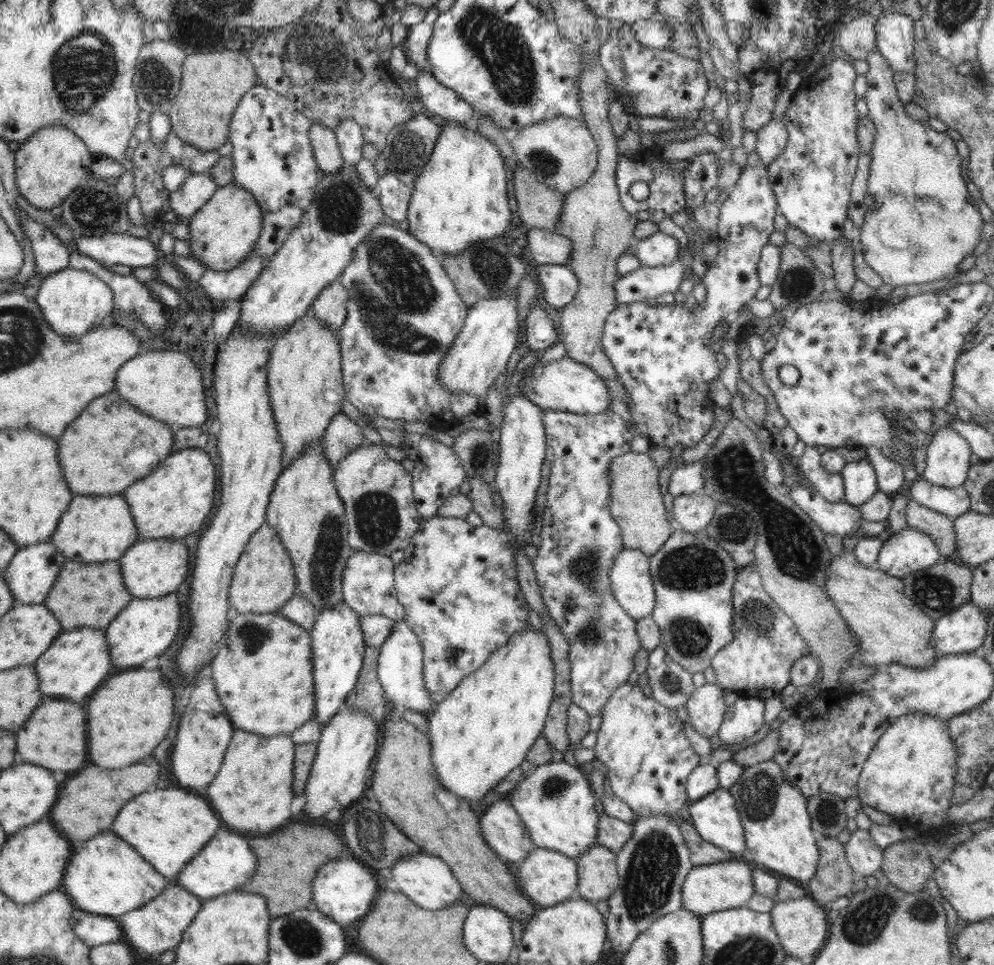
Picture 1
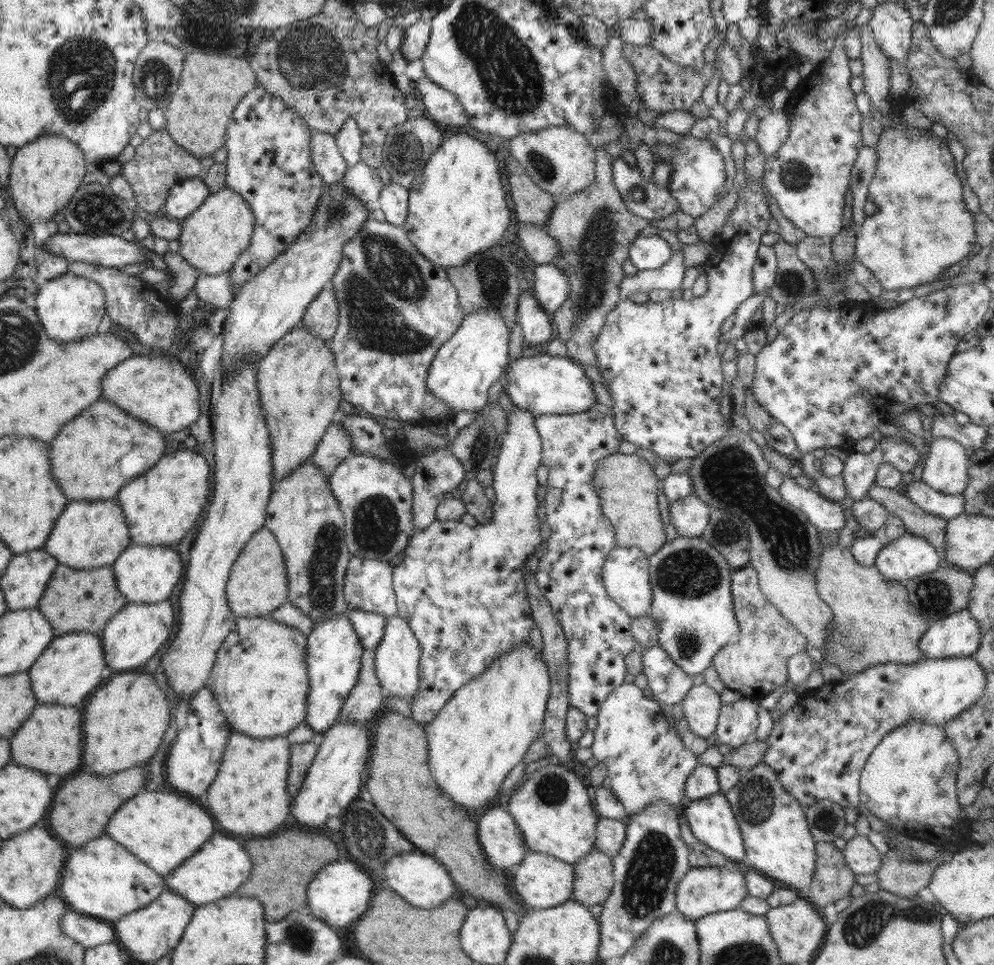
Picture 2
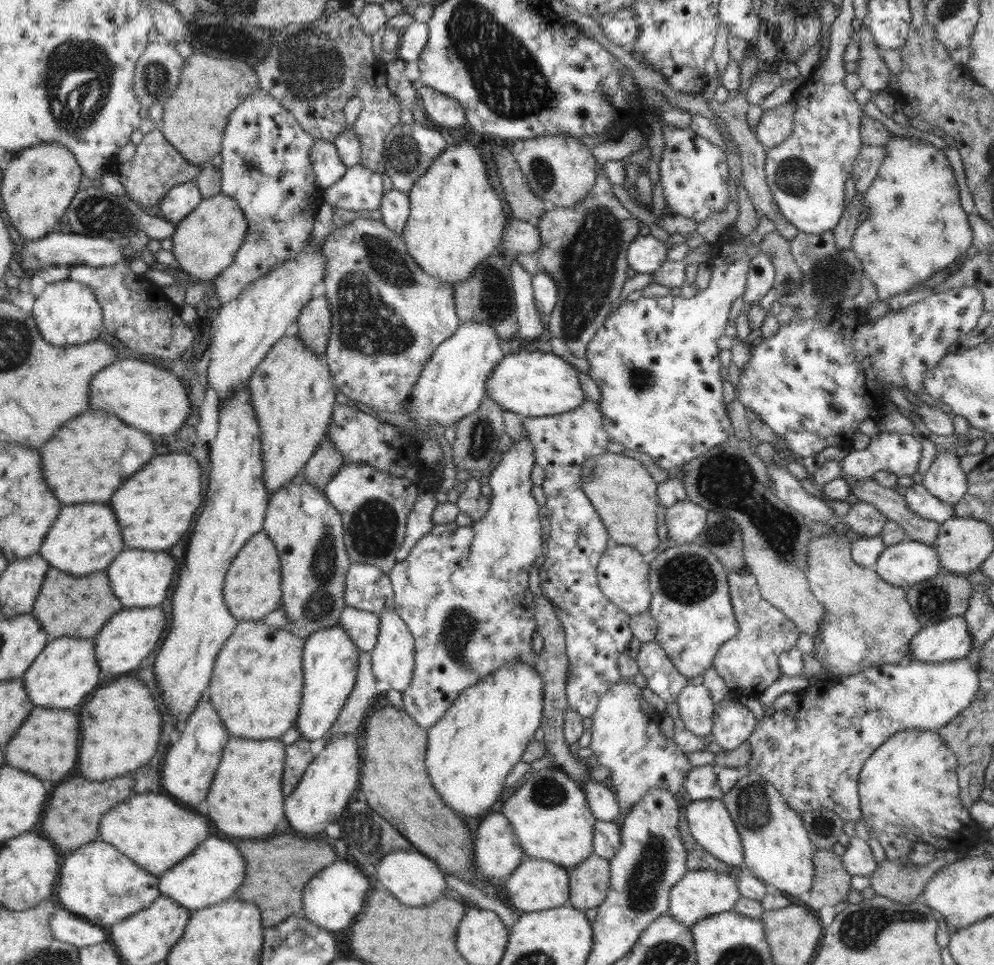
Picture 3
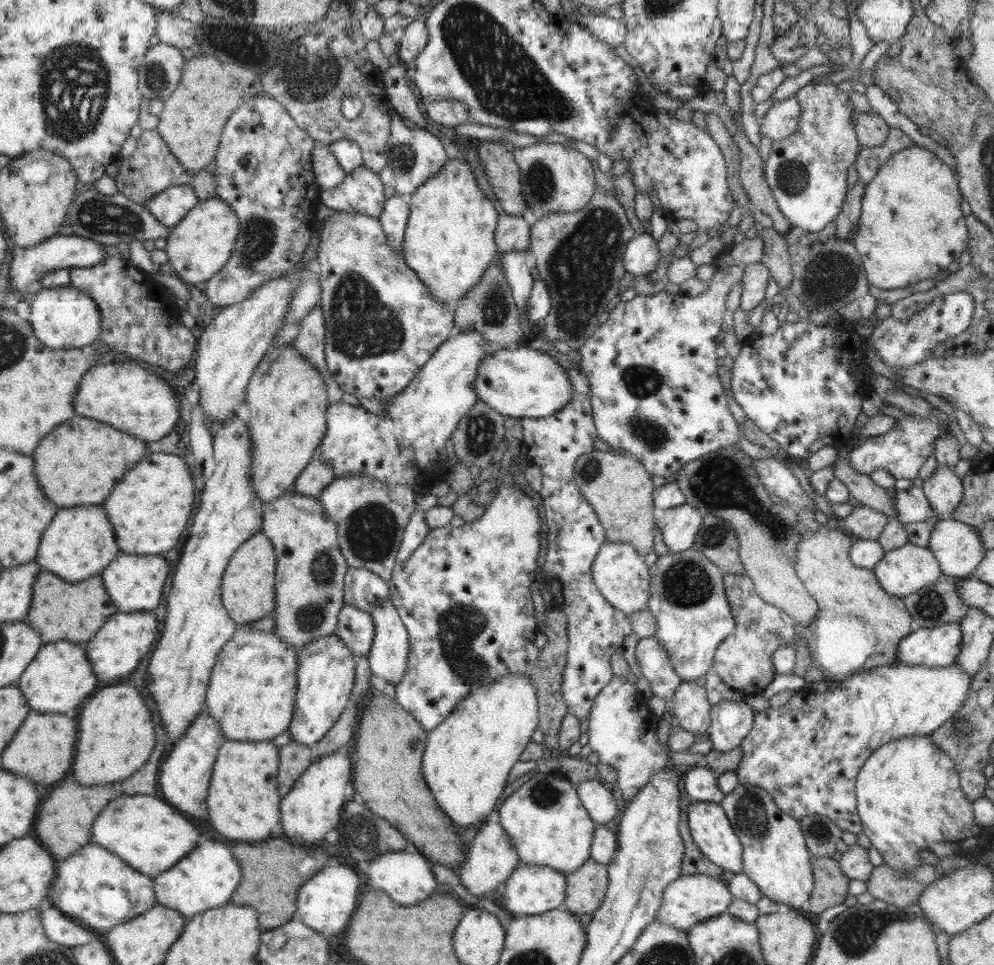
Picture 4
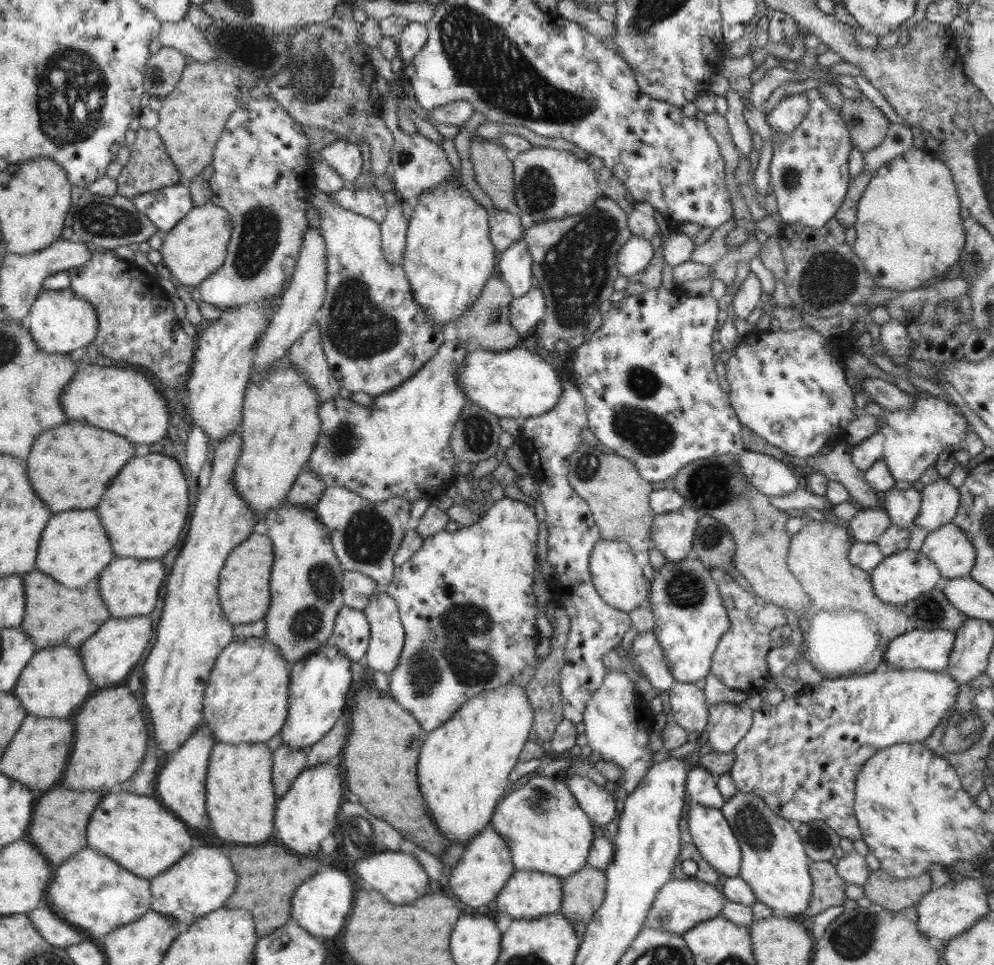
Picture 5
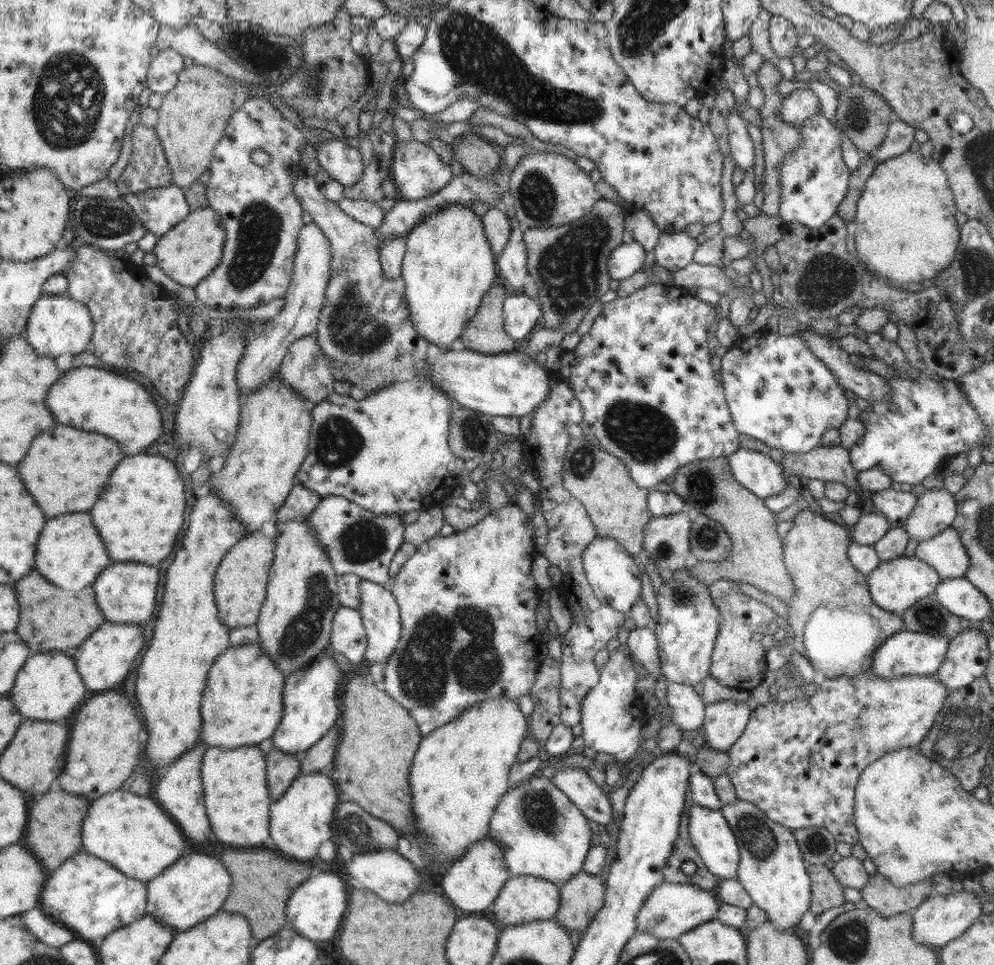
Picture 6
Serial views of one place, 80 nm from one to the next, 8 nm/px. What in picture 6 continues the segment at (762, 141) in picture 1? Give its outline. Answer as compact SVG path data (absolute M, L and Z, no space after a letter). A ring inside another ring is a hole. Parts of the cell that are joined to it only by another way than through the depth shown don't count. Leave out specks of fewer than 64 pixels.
M798 88L781 99L779 117L789 125L801 126L805 120L812 118L820 110L820 102L812 89Z

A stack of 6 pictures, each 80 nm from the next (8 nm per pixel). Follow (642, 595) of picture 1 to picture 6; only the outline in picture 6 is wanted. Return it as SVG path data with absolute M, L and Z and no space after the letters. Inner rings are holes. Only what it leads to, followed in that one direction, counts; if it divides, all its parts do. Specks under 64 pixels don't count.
M598 535L582 554L582 568L596 598L601 600L602 604L607 604L616 611L628 615L634 603L638 602L642 590L643 568L635 557L626 553L626 549L616 540Z

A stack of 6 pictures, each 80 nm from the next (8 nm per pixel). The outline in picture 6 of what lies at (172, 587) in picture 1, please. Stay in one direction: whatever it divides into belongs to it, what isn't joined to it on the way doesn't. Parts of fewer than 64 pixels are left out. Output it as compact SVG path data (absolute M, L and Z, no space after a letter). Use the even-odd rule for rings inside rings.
M112 562L93 582L95 599L107 622L114 624L144 624L152 618L156 608L160 572L157 566L140 562Z

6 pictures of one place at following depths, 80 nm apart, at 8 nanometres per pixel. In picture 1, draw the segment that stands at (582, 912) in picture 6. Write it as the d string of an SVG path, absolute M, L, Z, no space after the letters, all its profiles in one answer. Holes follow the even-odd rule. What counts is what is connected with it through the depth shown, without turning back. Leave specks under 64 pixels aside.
M597 843L581 854L575 860L578 875L576 896L593 903L607 900L620 882L615 858L616 853Z

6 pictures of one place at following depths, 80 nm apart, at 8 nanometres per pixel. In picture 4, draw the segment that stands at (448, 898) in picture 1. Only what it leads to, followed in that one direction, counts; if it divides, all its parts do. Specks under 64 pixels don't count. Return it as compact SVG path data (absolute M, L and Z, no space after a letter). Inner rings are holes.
M402 850L377 856L369 862L366 876L370 878L370 884L384 890L394 902L406 906L429 899L444 888L436 881L430 860L420 852L412 854Z

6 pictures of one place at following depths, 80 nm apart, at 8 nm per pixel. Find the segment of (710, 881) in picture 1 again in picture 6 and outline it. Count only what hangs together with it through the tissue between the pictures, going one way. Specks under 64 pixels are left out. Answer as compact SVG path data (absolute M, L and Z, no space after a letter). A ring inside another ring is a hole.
M662 882L644 901L637 914L636 933L645 932L656 938L678 938L681 934L715 919L720 901L713 891L706 892L693 884Z

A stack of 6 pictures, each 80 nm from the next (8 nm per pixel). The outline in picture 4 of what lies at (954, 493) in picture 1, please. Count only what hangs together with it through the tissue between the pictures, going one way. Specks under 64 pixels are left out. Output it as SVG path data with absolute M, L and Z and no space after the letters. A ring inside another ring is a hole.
M912 486L908 490L893 489L893 494L894 500L896 500L896 515L902 525L914 522L931 521L937 523L940 521L920 488Z

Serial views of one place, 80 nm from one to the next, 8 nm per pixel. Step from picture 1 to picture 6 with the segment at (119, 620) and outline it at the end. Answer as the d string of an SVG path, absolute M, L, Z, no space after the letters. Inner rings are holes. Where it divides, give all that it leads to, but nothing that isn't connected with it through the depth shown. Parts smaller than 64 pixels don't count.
M105 620L86 641L71 651L76 670L90 692L111 690L128 676L132 662L144 650L142 625L114 624Z

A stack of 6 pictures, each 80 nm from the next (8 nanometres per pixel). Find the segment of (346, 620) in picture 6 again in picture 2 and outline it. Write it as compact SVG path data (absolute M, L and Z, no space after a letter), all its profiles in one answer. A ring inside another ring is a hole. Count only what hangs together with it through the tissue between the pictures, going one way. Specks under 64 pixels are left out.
M348 610L346 617L350 619L352 628L364 649L375 649L380 644L386 626L384 616L372 612Z

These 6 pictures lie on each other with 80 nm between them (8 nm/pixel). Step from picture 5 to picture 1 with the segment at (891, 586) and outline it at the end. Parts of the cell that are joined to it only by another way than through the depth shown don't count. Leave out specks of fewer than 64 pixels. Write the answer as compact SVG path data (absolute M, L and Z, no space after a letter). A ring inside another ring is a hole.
M907 527L890 535L878 556L879 569L904 578L911 572L930 568L944 558L925 532Z

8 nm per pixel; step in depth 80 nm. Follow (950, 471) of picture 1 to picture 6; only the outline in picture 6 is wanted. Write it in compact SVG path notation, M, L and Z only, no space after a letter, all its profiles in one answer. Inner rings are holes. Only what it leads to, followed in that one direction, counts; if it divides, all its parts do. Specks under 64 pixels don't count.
M945 488L926 490L918 495L918 502L902 528L906 529L910 539L918 542L932 539L951 527L957 514L956 496Z

